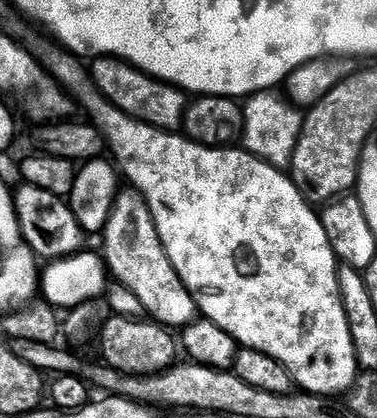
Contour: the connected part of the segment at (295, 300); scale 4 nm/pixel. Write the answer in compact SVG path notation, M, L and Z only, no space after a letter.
M30 34L24 39L24 45L33 54L34 59L41 64L43 70L70 95L71 99L77 105L78 102L82 105L83 112L87 114L83 115L101 132L105 149L108 151L109 157L116 163L121 177L123 179L130 178L129 185L137 190L148 204L148 208L152 212L152 220L156 224L156 232L164 244L164 252L168 252L168 260L172 260L172 268L176 268L180 280L197 302L201 317L205 321L214 322L220 328L224 328L224 332L228 332L228 336L232 336L238 341L239 347L264 352L264 356L272 356L272 360L284 364L284 368L288 368L288 372L294 377L295 383L307 394L342 396L342 393L345 395L354 390L360 377L360 367L352 344L352 332L348 328L348 316L342 307L342 297L338 287L340 263L334 254L328 236L324 232L321 217L316 213L315 207L307 202L305 194L294 183L293 177L289 173L278 170L275 166L269 166L267 162L261 162L258 157L248 153L244 148L201 146L198 142L191 142L189 137L183 136L181 133L158 130L155 126L149 126L138 118L128 116L94 83L87 63L85 66L82 63L85 61L79 55L71 54L65 46L49 37L46 38L41 38L38 34Z

